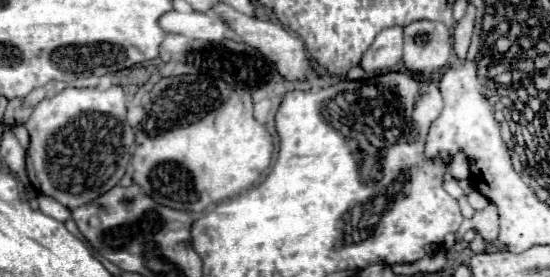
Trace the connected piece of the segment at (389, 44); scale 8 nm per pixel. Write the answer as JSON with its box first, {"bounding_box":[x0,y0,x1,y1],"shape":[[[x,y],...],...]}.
{"bounding_box":[360,25,404,77],"shape":[[[396,25],[384,29],[362,57],[360,65],[366,71],[366,75],[374,77],[392,71],[392,67],[402,59],[402,43],[404,43],[404,27]]]}

